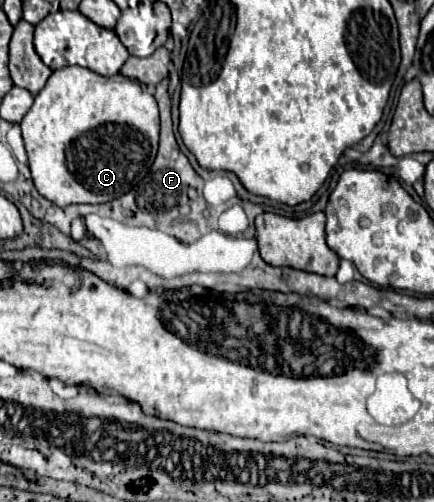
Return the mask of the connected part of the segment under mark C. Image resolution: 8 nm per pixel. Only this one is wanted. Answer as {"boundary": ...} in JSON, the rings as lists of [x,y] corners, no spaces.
{"boundary":[[[65,66],[55,70],[45,88],[35,96],[31,110],[21,122],[21,130],[31,176],[41,196],[63,208],[69,204],[101,204],[123,196],[149,172],[157,154],[159,110],[147,88],[131,78],[121,74],[105,78],[81,66]]]}

